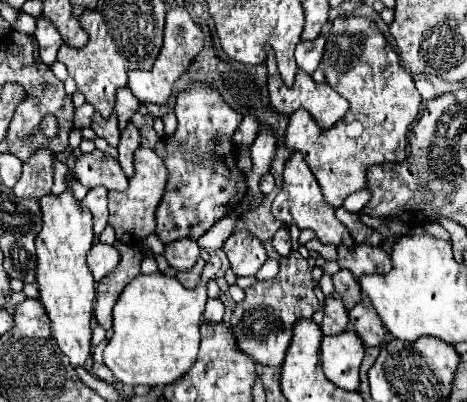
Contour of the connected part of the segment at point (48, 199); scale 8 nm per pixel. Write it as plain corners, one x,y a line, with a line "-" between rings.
73,170
67,174
67,180
65,180
67,188
63,190
63,194
59,194
59,196
47,194
39,200
39,206
43,212
43,228
35,240
35,246
37,246
35,278
39,284
39,298
41,298
45,312
51,320
51,338
57,342
61,352
65,356
69,356
71,366
83,366
89,356
89,348
91,348
91,316
93,316
93,300
95,300
95,280
93,280
91,270
87,268
87,262
85,262
85,256
93,244
93,228
91,228
93,218
91,218
89,210
81,206
81,200
75,198
71,180
77,180

